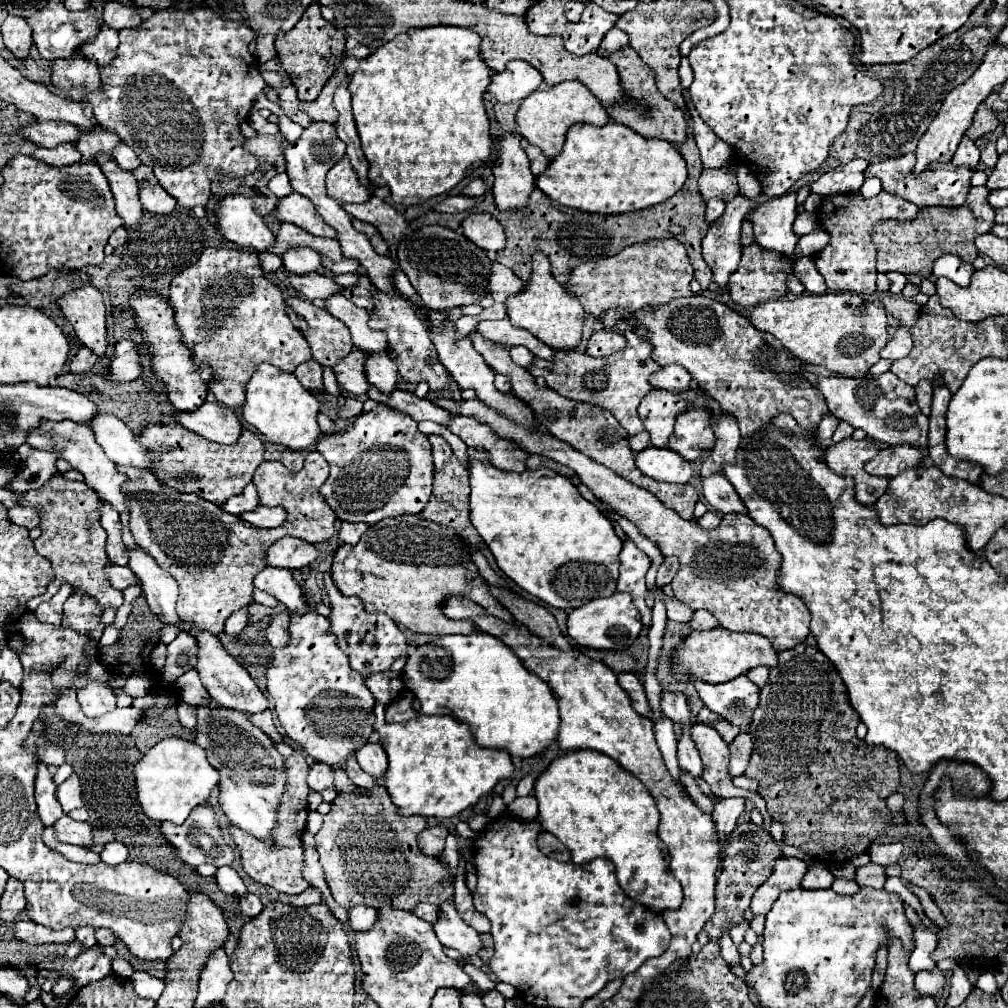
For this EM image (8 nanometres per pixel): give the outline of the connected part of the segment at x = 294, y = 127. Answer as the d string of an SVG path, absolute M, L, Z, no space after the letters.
M280 114L280 122L278 122L278 126L280 126L280 132L284 134L284 138L286 138L288 142L298 140L300 134L302 134L302 130L304 130L304 128L300 128L300 124L288 120L288 116L282 116L282 114Z

